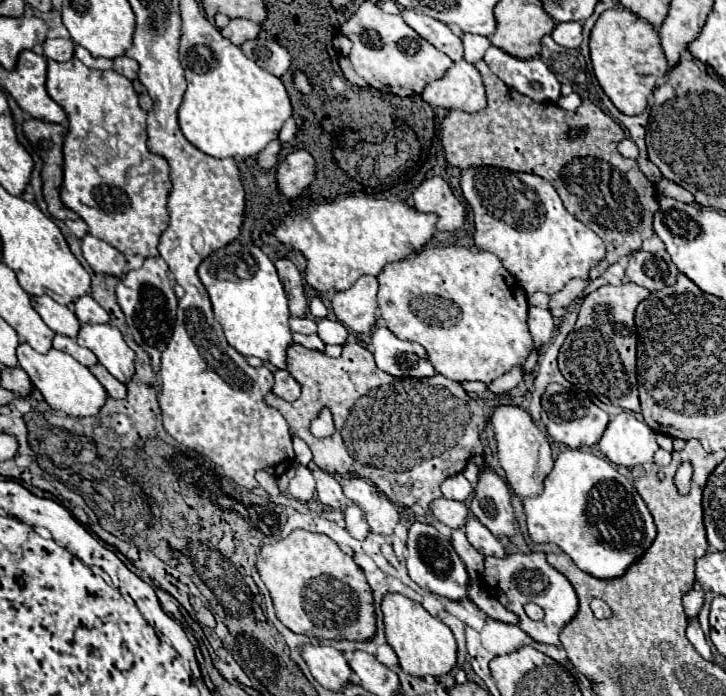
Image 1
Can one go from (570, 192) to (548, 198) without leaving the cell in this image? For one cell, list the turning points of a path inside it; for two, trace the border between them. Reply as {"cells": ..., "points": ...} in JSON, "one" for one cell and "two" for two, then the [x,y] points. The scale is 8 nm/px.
{"cells":"two","points":[[503,168],[513,172],[536,174],[548,180],[559,193],[565,208],[577,220],[583,222],[587,228],[591,228],[601,238]]}

